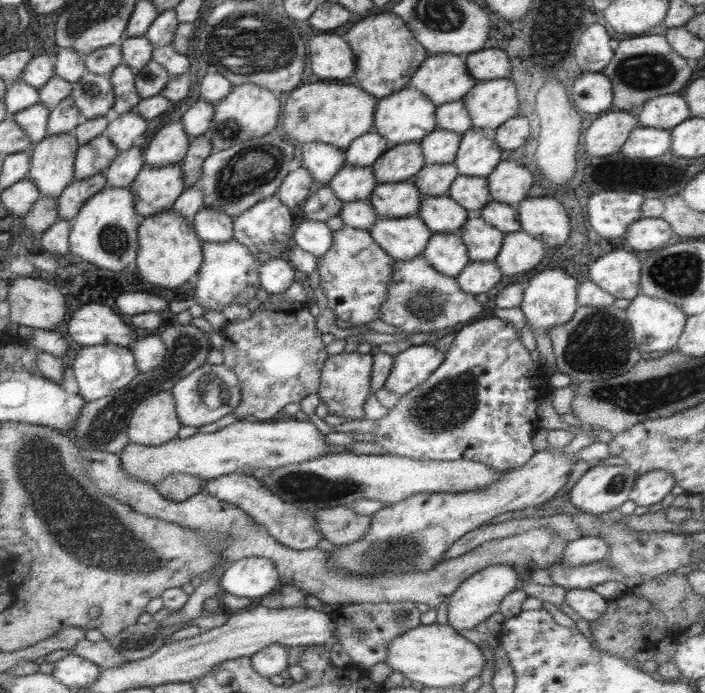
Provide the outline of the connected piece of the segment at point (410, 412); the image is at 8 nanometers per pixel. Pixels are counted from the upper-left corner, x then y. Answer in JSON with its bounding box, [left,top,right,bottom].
[372,317,550,471]

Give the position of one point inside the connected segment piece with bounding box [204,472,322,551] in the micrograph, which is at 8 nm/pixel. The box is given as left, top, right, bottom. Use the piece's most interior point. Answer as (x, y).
(295, 528)

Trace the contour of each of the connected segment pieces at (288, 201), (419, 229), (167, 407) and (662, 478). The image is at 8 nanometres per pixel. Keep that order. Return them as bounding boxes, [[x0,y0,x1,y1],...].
[[278,167,314,210],[369,215,433,261],[127,390,183,446],[629,470,677,507]]

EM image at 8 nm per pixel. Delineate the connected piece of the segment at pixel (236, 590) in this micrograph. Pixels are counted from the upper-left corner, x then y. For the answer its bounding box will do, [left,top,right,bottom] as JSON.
[220,557,280,598]

